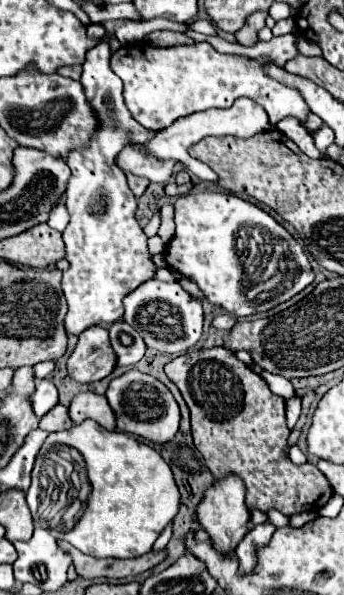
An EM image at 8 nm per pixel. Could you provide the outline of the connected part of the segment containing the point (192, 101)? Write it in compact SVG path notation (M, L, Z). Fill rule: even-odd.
M201 42L193 46L169 46L159 48L151 44L131 44L121 46L111 54L111 70L125 84L125 104L131 110L133 118L149 128L161 130L171 126L175 120L209 110L209 108L231 108L237 98L251 98L265 108L271 128L277 128L277 122L285 116L295 116L301 122L309 114L309 108L301 92L293 86L287 86L263 68L271 64L267 56L245 58L219 54L211 44Z

